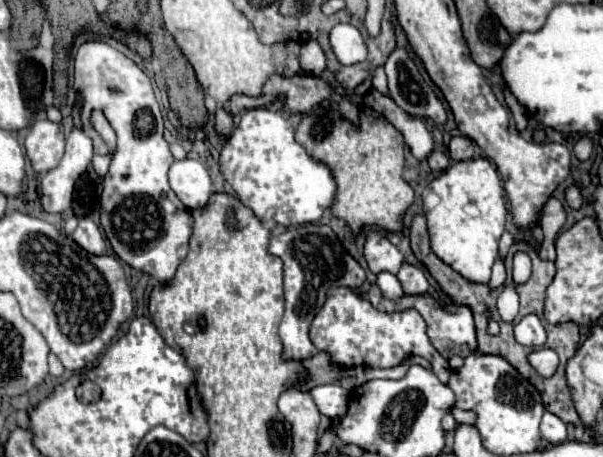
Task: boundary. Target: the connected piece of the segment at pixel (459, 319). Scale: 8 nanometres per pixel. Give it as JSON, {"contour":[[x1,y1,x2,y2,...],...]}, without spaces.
{"contour":[[372,283,372,289,368,291,366,299,370,299,370,303,380,309,380,311,402,311,402,309,408,309,408,307,414,307,422,313,422,317,426,319,428,323,428,335,430,335,430,341,432,345,438,349,438,353,446,359,450,359,452,355,462,355,462,357,468,357,470,353,476,351,476,329,474,329,474,317,472,317,472,311,470,307,466,305,440,305,434,297,430,295,402,295,402,299,396,299,396,301,390,301,382,295,380,287,376,283]]}

